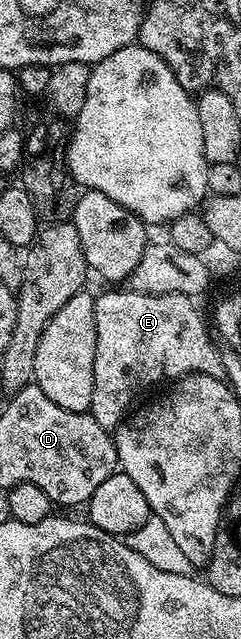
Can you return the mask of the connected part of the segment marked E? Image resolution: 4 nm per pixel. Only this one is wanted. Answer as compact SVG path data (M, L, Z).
M107 288L103 295L95 298L97 352L93 356L93 400L89 412L101 428L114 431L136 405L135 397L158 382L171 384L188 374L208 374L213 378L223 374L220 347L209 329L208 319L206 322L199 315L195 304L195 298L187 298L184 294L142 294L130 288Z

